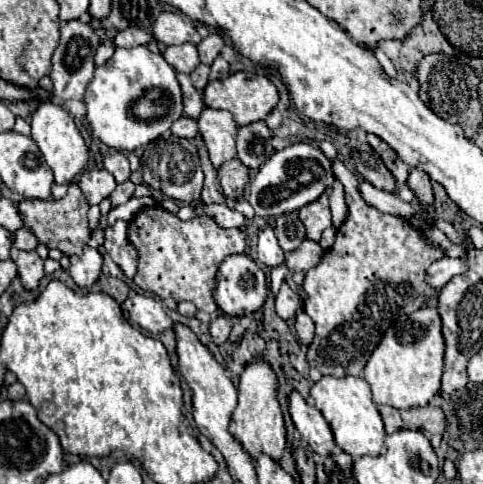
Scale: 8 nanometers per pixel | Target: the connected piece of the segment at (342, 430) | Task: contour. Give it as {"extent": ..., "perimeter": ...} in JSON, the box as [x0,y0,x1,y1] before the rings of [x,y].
{"extent":[310,376,386,458],"perimeter":[[[322,376],[322,380],[318,380],[310,388],[310,396],[314,398],[316,408],[324,414],[326,422],[330,424],[336,444],[344,452],[348,452],[352,458],[364,456],[364,454],[368,454],[368,456],[384,454],[384,450],[386,450],[384,424],[382,424],[376,404],[372,402],[370,386],[364,378],[360,378],[360,376],[344,376],[344,378]]]}

